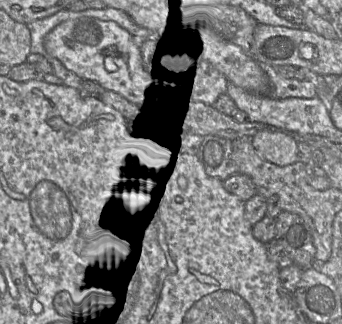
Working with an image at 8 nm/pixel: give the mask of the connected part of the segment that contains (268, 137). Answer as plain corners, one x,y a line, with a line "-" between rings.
266,127
251,137
257,155
278,166
288,166
297,161
297,141
278,128

